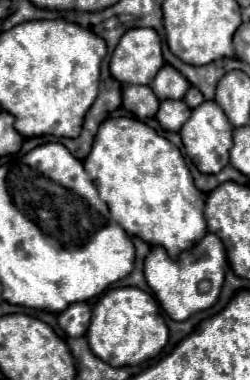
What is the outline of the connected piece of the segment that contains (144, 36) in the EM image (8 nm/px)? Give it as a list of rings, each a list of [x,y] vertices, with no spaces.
[[[128,29],[110,61],[110,73],[120,83],[150,85],[164,65],[160,37],[154,29]]]

